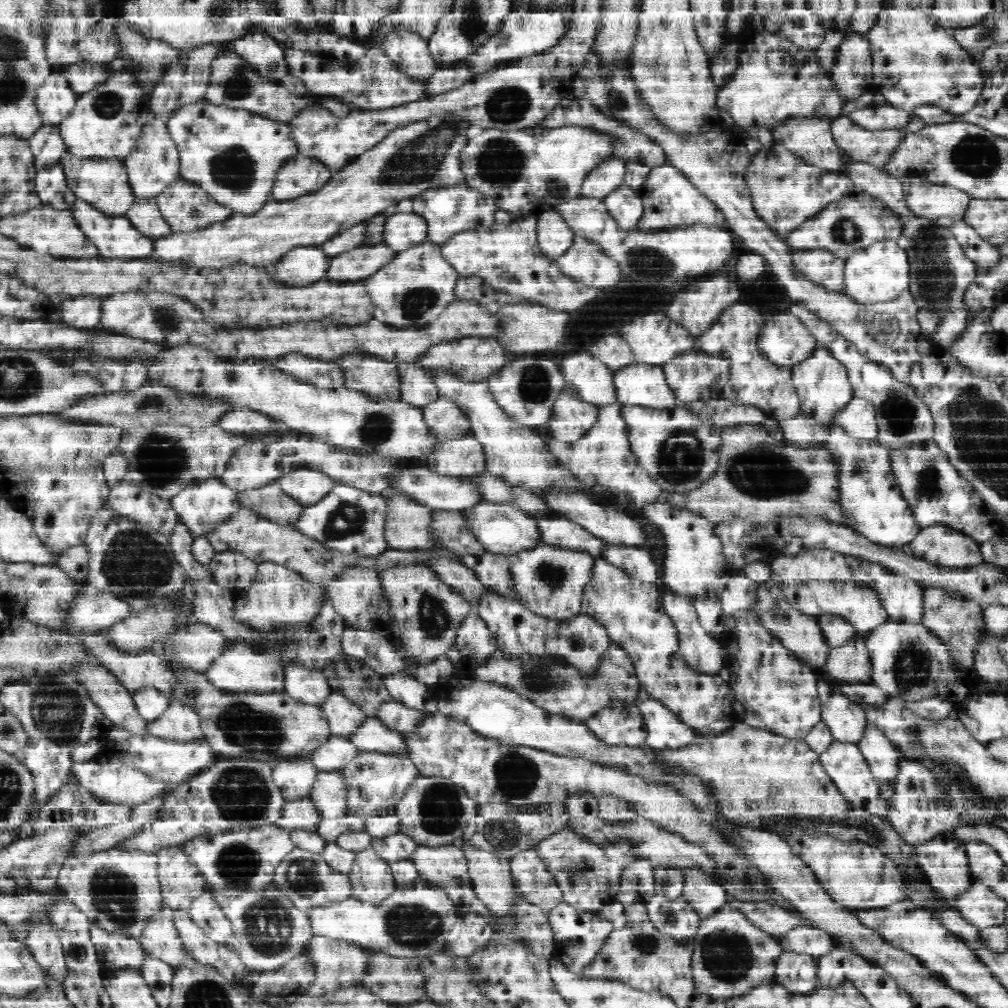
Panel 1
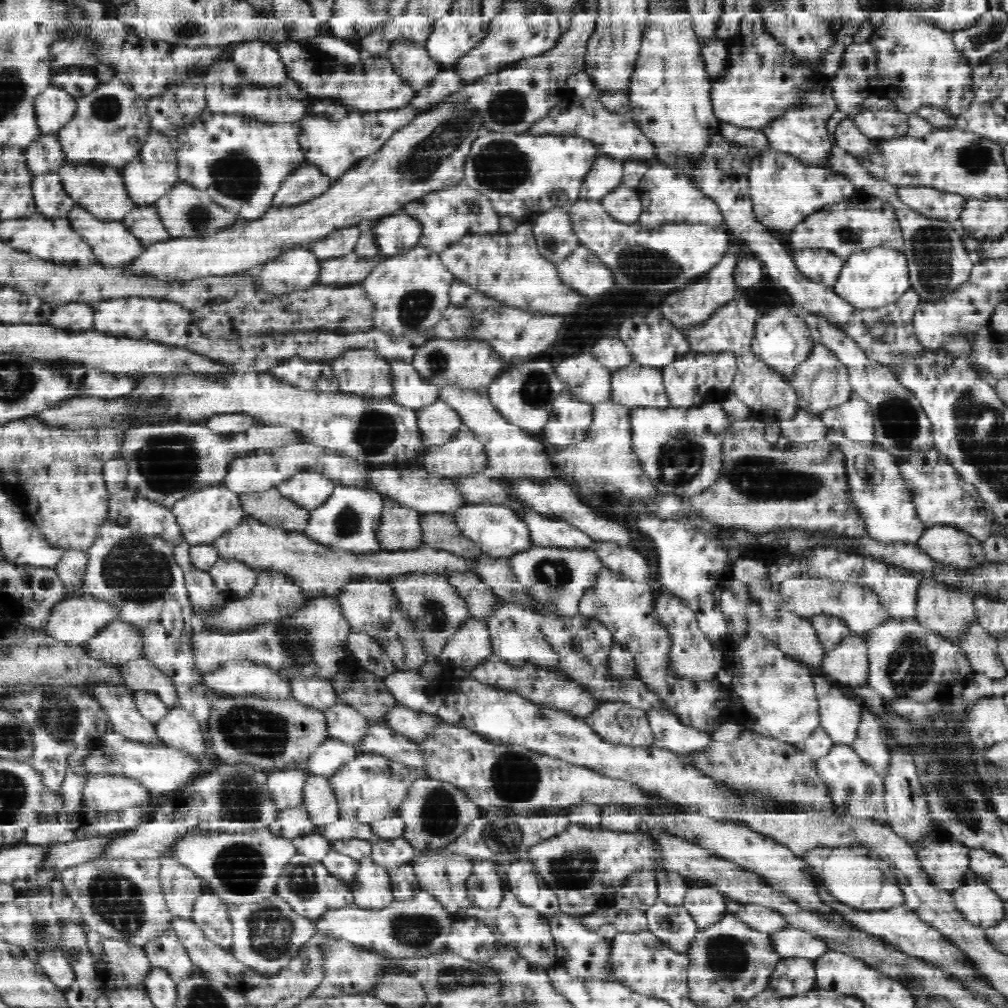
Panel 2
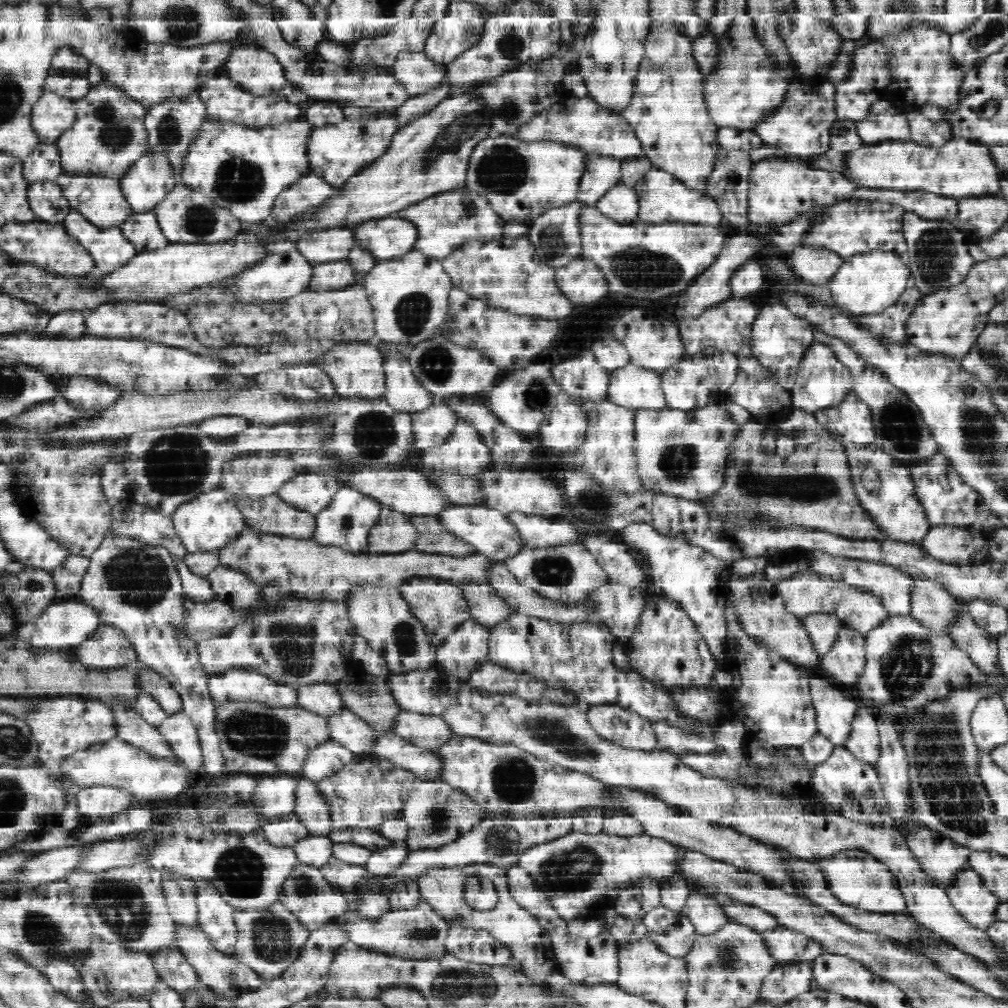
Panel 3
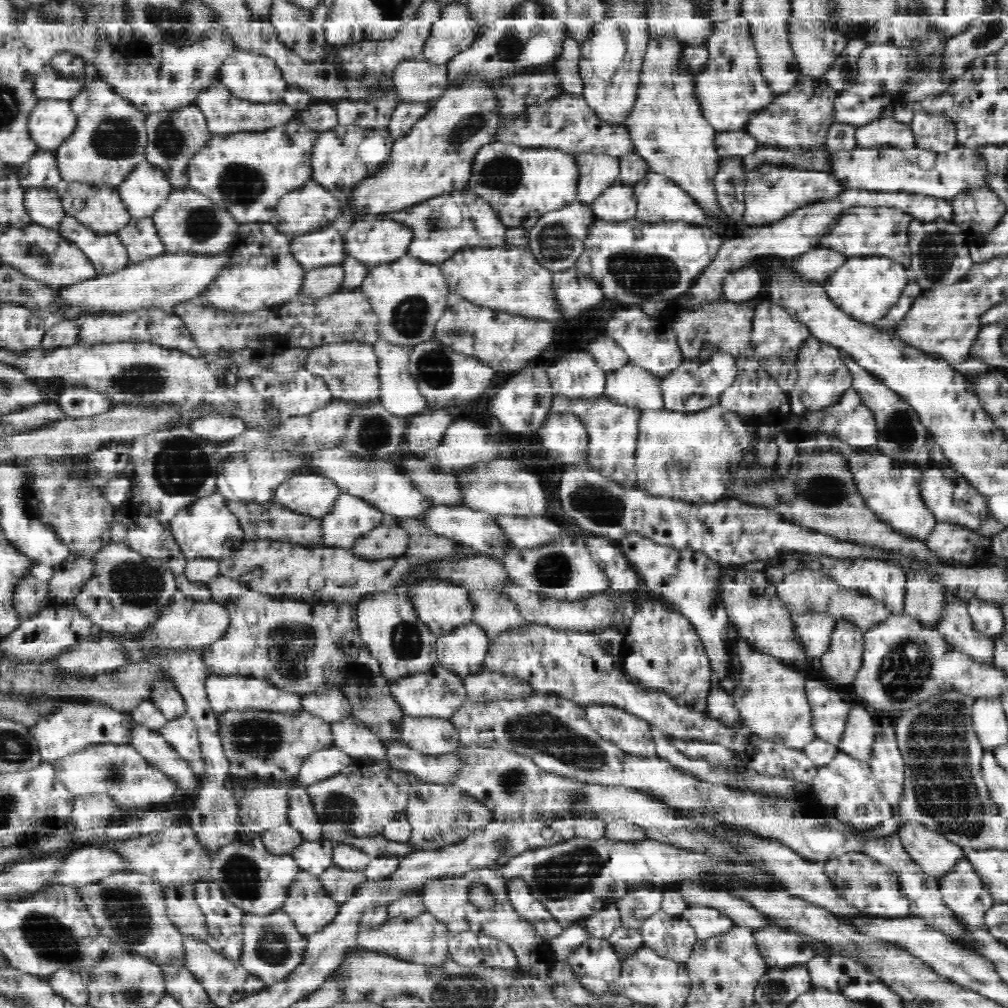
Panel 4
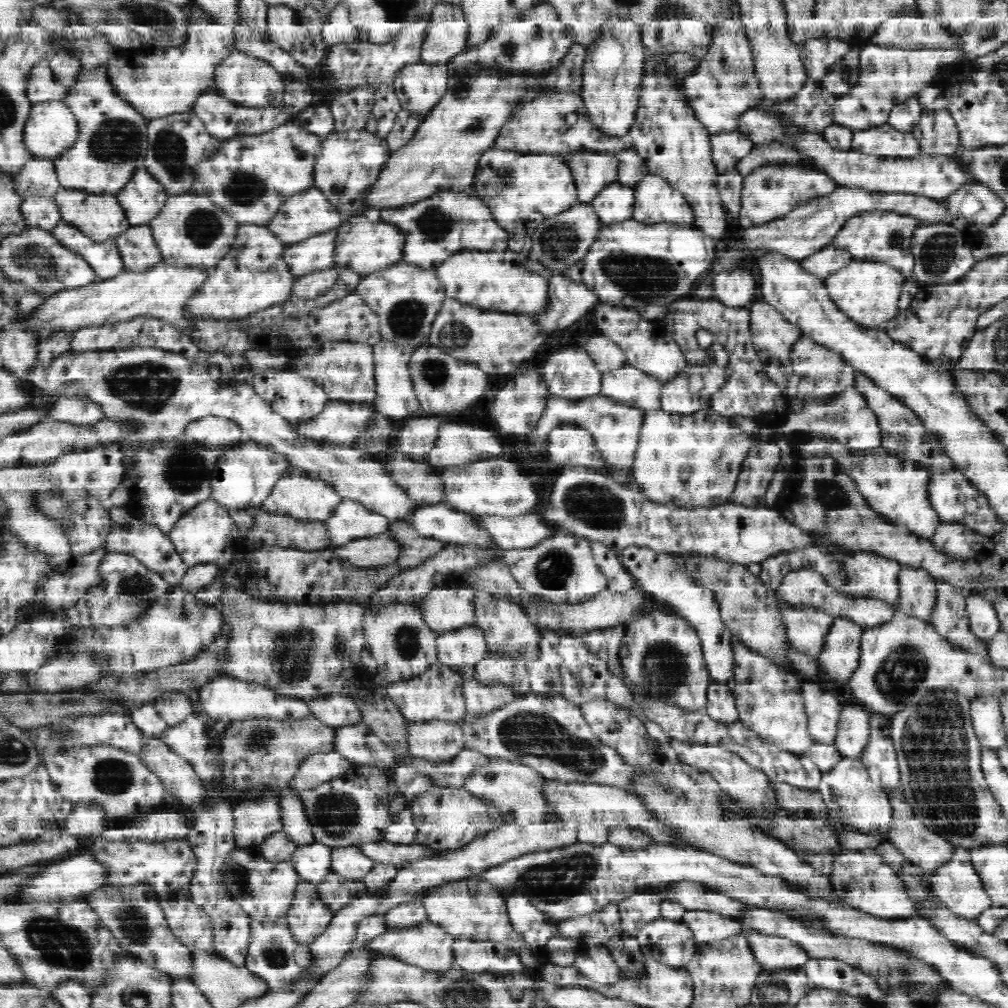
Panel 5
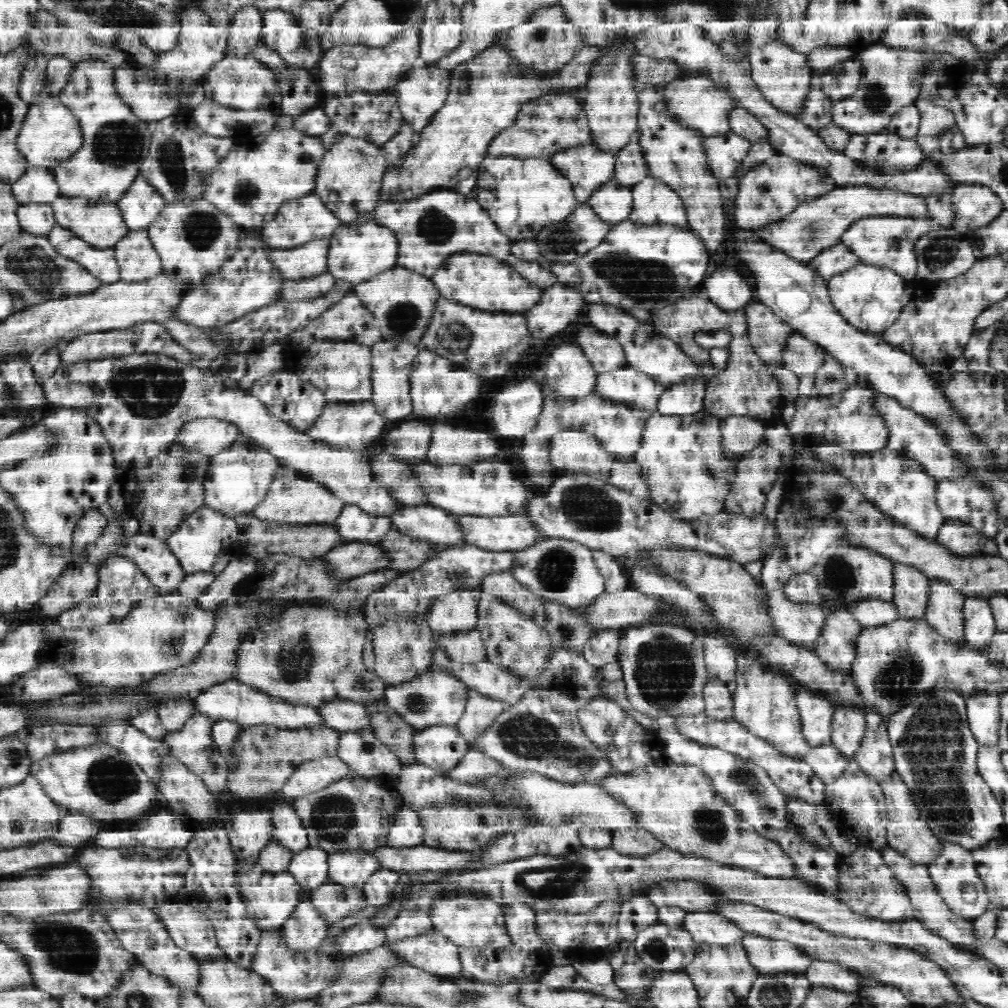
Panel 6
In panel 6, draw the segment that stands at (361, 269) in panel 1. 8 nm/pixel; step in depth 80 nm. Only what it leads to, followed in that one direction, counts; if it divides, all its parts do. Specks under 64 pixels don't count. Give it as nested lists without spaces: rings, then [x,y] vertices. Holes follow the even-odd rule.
[[[330,271],[300,280],[284,280],[280,300],[314,300],[314,298],[322,297],[330,292],[334,288],[335,282],[335,277]]]

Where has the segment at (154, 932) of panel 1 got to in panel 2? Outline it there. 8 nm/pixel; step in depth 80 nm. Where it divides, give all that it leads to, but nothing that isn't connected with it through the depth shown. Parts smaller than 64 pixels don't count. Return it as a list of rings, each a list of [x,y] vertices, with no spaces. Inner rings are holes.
[[[170,928],[168,934],[162,934],[160,938],[152,940],[152,942],[146,944],[144,950],[146,956],[152,962],[151,966],[164,967],[170,973],[173,981],[177,983],[180,979],[184,979],[186,975],[193,973],[196,968],[194,968],[186,949],[178,940],[178,935],[174,932]]]

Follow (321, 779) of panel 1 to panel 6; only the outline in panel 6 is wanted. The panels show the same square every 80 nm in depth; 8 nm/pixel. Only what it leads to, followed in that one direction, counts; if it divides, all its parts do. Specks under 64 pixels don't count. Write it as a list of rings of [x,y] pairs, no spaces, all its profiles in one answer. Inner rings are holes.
[[[292,800],[272,807],[271,811],[273,824],[271,841],[279,841],[283,846],[286,846],[293,855],[309,847],[307,829],[303,826],[298,811],[296,811],[294,805],[292,805]]]

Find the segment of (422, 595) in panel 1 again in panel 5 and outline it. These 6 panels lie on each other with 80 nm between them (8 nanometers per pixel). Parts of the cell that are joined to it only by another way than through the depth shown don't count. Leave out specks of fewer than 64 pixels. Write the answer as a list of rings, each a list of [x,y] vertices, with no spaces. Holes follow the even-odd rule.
[[[464,583],[434,587],[420,602],[426,624],[438,635],[473,626],[476,592]]]

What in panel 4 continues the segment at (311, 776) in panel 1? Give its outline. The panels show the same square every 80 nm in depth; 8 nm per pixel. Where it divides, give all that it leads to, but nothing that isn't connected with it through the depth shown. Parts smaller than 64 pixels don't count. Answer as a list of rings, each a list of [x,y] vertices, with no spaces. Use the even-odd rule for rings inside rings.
[[[293,781],[282,782],[282,784],[265,784],[248,788],[238,799],[239,832],[238,834],[262,834],[264,830],[270,830],[274,826],[280,826],[287,822],[288,814],[288,791],[294,785]]]

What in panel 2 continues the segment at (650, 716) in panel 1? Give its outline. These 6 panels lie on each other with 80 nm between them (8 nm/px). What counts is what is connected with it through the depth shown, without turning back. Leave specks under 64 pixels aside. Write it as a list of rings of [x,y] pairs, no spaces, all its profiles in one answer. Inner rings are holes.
[[[654,708],[646,712],[646,716],[652,727],[652,733],[654,733],[654,747],[683,753],[708,746],[712,738],[706,732],[700,732],[696,728],[682,724],[678,717],[670,711],[660,712]]]

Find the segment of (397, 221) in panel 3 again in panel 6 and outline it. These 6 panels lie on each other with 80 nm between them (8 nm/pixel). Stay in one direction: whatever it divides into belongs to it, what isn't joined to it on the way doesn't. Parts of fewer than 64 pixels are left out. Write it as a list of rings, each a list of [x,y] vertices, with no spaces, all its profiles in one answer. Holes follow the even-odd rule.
[[[372,222],[345,223],[330,235],[330,239],[331,248],[327,256],[326,271],[330,271],[337,282],[349,282],[351,286],[356,286],[376,274],[396,266],[396,259],[399,256],[399,241],[390,227]]]

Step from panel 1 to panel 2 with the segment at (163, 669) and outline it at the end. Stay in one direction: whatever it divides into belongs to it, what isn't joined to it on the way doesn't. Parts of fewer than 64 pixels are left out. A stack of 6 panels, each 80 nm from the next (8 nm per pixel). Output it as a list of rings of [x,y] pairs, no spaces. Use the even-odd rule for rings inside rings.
[[[141,657],[126,662],[118,662],[114,666],[124,677],[125,686],[132,692],[135,690],[156,693],[170,709],[178,704],[176,687],[154,662]]]

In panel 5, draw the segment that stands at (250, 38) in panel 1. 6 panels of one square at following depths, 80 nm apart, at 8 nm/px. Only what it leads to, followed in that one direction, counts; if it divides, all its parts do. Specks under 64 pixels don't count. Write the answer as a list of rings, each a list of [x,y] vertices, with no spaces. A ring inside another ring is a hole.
[[[237,49],[216,66],[213,90],[220,92],[220,95],[228,101],[246,107],[283,107],[283,95],[286,81],[276,68],[270,63],[250,57],[249,54],[240,52]]]

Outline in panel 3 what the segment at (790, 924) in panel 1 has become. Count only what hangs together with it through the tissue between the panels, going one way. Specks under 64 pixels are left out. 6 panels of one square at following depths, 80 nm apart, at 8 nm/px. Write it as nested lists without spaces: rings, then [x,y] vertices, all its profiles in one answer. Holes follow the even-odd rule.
[[[709,894],[714,896],[715,902],[723,908],[729,919],[737,923],[749,926],[750,928],[760,933],[779,926],[777,918],[769,912],[752,906],[736,899],[730,898],[727,894]]]

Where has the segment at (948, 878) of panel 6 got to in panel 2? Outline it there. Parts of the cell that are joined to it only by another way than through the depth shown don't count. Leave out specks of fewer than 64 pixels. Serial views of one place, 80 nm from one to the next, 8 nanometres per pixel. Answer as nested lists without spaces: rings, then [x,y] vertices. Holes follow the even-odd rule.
[[[970,869],[967,870],[966,881],[951,895],[962,916],[981,929],[990,928],[1005,919],[1004,901],[980,877],[972,876]]]

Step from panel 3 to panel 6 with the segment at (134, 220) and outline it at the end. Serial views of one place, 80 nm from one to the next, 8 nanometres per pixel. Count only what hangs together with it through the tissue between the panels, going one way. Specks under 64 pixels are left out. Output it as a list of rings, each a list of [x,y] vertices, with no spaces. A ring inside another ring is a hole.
[[[147,230],[129,231],[114,249],[120,267],[119,279],[139,281],[162,271],[160,255]]]

